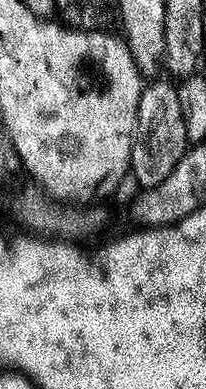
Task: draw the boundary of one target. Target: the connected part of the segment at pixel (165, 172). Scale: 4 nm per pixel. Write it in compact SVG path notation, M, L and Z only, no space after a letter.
M154 84L142 93L140 110L138 111L138 129L134 131L134 145L132 146L132 158L130 159L130 172L132 180L139 184L139 189L149 190L158 188L176 170L176 166L186 157L188 151L189 136L186 130L185 116L181 110L181 102L178 97L178 89L174 84Z

